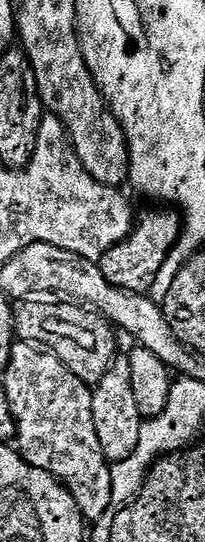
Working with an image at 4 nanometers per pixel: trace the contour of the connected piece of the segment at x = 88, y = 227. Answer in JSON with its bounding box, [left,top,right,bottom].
[19,115,134,259]

